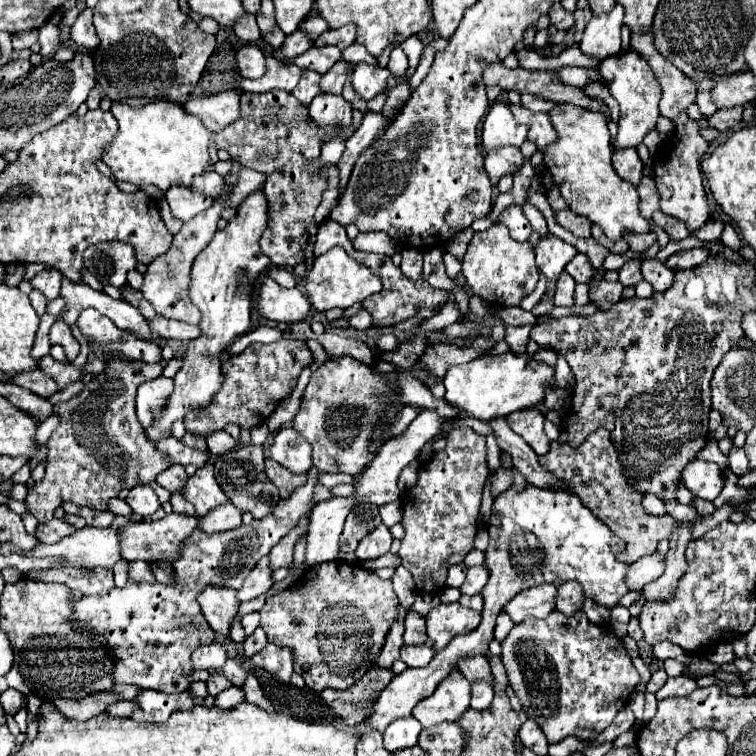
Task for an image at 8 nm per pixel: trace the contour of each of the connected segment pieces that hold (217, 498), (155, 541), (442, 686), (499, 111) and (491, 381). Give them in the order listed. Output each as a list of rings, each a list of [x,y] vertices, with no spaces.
[[[207,463],[205,467],[197,469],[197,473],[193,477],[189,477],[189,481],[181,493],[189,503],[195,505],[195,511],[199,517],[207,515],[211,509],[225,505],[229,501],[227,495],[221,491],[221,487],[215,481],[213,463]]]
[[[169,513],[161,521],[129,523],[129,527],[125,527],[125,531],[121,531],[121,555],[125,555],[127,561],[143,559],[143,561],[149,561],[149,563],[155,563],[155,561],[173,563],[175,559],[179,559],[183,539],[189,537],[197,529],[197,521],[199,521],[199,517]]]
[[[453,669],[437,687],[437,691],[429,697],[417,703],[413,709],[413,717],[427,729],[433,725],[439,725],[443,721],[457,721],[465,709],[469,707],[471,689],[469,681]]]
[[[505,101],[493,103],[481,129],[483,149],[491,151],[505,145],[521,147],[525,139],[527,139],[527,127],[515,121],[509,105]]]
[[[507,351],[505,355],[485,355],[467,365],[455,365],[445,375],[445,399],[455,407],[463,409],[467,417],[495,419],[507,417],[517,409],[535,407],[545,399],[545,391],[557,387],[555,367],[535,361],[531,355],[515,355]]]

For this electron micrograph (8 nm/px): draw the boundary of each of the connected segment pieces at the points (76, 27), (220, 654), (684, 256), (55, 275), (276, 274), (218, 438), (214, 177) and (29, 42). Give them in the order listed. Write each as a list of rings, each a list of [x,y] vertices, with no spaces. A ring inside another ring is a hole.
[[[85,7],[71,27],[71,39],[75,41],[77,47],[81,47],[85,51],[95,51],[99,47],[99,39],[97,39],[91,19],[93,19],[93,11],[89,7]]]
[[[211,643],[211,645],[203,645],[197,647],[193,651],[193,667],[195,669],[221,669],[227,661],[227,653],[225,647],[221,643]]]
[[[687,249],[687,251],[679,251],[671,257],[667,257],[665,265],[673,271],[681,271],[681,269],[693,269],[697,265],[701,265],[705,259],[709,257],[709,253],[705,249]]]
[[[49,269],[49,271],[41,271],[31,279],[33,289],[39,289],[47,301],[53,301],[59,297],[59,289],[61,289],[61,273],[57,269]]]
[[[271,267],[269,277],[273,277],[281,287],[293,287],[295,285],[295,277],[287,267]]]
[[[217,431],[207,437],[207,445],[213,455],[223,455],[225,451],[231,451],[233,447],[237,447],[237,441],[227,431]]]
[[[207,169],[207,171],[203,171],[201,175],[193,177],[191,189],[201,191],[201,193],[217,199],[217,197],[223,193],[223,189],[225,189],[225,181],[223,181],[223,177],[221,177],[217,171]]]
[[[33,29],[12,35],[12,46],[15,51],[30,48],[38,41],[38,30]]]

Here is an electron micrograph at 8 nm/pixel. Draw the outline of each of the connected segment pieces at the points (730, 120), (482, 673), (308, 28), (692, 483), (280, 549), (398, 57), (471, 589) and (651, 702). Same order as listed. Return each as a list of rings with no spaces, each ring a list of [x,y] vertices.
[[[731,107],[731,109],[719,109],[715,111],[711,117],[709,117],[709,125],[715,127],[717,131],[725,133],[729,131],[733,125],[737,125],[741,121],[741,115],[743,115],[743,109],[745,107]]]
[[[469,655],[469,657],[461,659],[461,663],[457,663],[457,669],[461,673],[465,673],[469,681],[485,679],[485,681],[493,683],[493,675],[491,675],[491,669],[489,669],[489,661],[483,655]]]
[[[315,15],[315,17],[309,17],[309,19],[305,19],[305,23],[301,23],[301,27],[299,27],[301,31],[305,31],[307,35],[309,35],[309,39],[317,39],[321,33],[325,33],[327,29],[329,29],[329,25],[325,23],[325,19],[323,17],[319,17],[319,15]]]
[[[693,459],[681,473],[681,479],[695,497],[707,501],[717,499],[723,489],[723,471],[715,463],[701,459]]]
[[[309,517],[301,519],[301,523],[297,523],[297,527],[293,531],[289,531],[289,535],[285,535],[269,553],[271,559],[271,569],[279,569],[279,567],[291,567],[293,563],[293,549],[295,543],[307,535],[307,525],[309,525]]]
[[[399,46],[391,52],[387,68],[396,76],[401,76],[407,71],[408,59]]]
[[[481,565],[481,567],[469,567],[469,571],[467,571],[467,579],[465,579],[465,583],[459,587],[459,591],[463,593],[463,595],[477,595],[481,589],[483,589],[483,585],[487,583],[487,579],[489,579],[489,575],[487,575],[487,569]]]
[[[645,693],[645,713],[643,713],[643,723],[649,723],[657,713],[657,699],[653,693]]]

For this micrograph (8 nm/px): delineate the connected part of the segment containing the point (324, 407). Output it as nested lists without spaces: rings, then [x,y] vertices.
[[[349,355],[331,357],[313,375],[293,427],[311,443],[313,465],[323,473],[359,475],[371,461],[369,437],[387,411],[391,387],[371,365]]]

